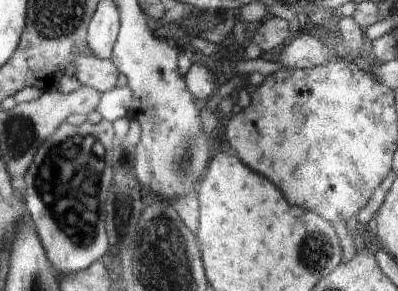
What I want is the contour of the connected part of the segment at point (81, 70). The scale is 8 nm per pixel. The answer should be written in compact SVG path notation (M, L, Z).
M77 53L73 64L75 76L82 85L97 89L100 93L116 87L119 72L110 60Z

